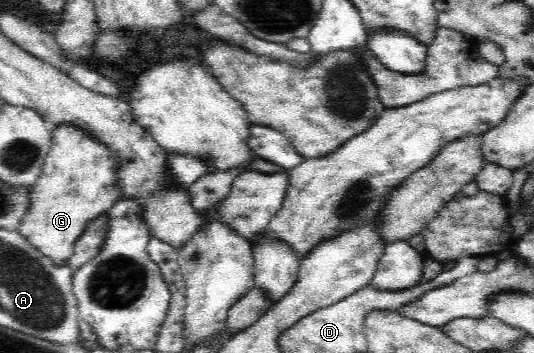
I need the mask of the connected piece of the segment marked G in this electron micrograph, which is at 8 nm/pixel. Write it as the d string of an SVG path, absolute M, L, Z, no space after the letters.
M63 128L52 134L52 148L41 175L36 188L29 193L25 214L16 231L54 268L71 269L77 244L88 224L120 200L114 164L109 152L93 140Z

